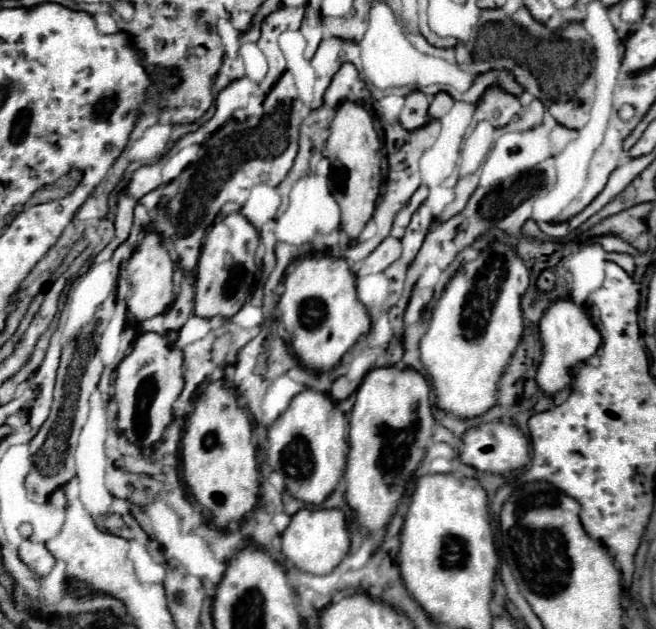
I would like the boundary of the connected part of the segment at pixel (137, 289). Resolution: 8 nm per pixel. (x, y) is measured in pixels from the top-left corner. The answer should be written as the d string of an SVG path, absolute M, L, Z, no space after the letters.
M147 233L145 239L139 243L135 255L127 263L127 281L129 281L129 293L125 297L127 311L139 323L165 313L169 309L169 305L173 303L173 299L175 299L173 271L175 271L175 263L171 261L167 249L161 245L161 237L157 233Z

